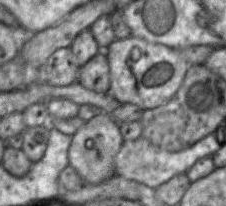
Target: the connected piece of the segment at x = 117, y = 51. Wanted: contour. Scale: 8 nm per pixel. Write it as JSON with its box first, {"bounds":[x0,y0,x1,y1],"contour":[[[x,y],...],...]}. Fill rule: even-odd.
{"bounds":[103,35,189,110],"contour":[[[132,35],[114,39],[103,51],[110,70],[110,88],[107,93],[120,104],[132,103],[143,110],[166,103],[181,86],[189,67],[179,50]]]}

